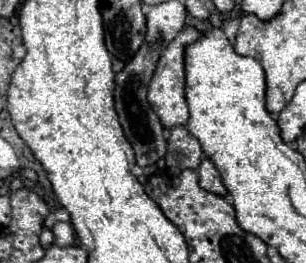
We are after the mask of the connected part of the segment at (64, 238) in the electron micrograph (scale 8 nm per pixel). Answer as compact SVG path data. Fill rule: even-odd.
M55 222L55 226L51 230L55 234L55 244L57 246L71 246L71 244L75 244L73 226L69 222Z

